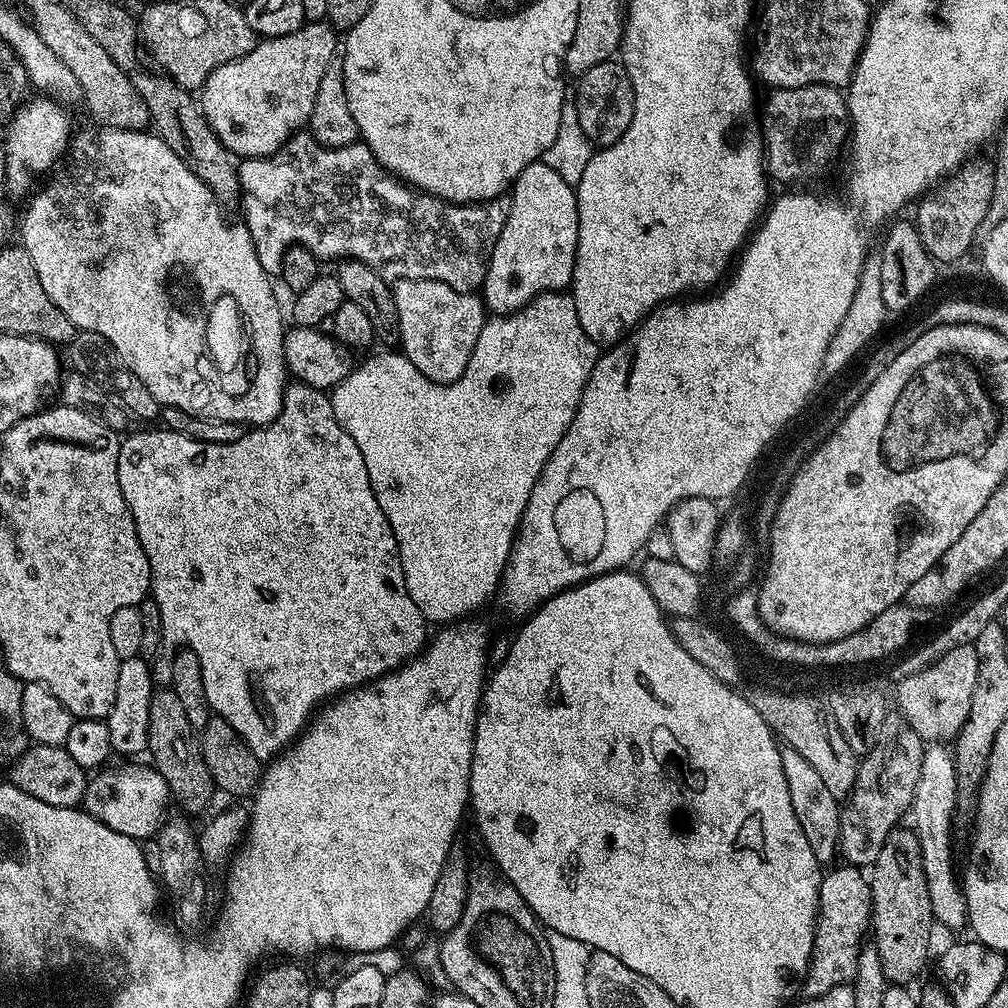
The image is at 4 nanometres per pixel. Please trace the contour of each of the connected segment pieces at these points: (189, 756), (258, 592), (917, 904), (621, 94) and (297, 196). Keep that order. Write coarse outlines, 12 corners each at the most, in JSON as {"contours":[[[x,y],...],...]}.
{"contours":[[[171,687],[152,693],[147,755],[186,811],[212,804],[200,736]],[[319,388],[124,436],[162,630],[245,742],[429,639]],[[895,827],[870,865],[870,936],[908,986],[934,917],[920,839]],[[603,60],[579,77],[578,123],[609,148],[634,118],[623,63]],[[311,131],[240,164],[268,277],[284,251],[475,293],[507,195],[449,204]]]}

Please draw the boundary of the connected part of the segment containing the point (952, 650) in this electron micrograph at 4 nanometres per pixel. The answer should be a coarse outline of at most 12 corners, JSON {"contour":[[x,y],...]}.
{"contour":[[973,645],[901,679],[896,704],[924,742],[955,741],[978,682]]}

